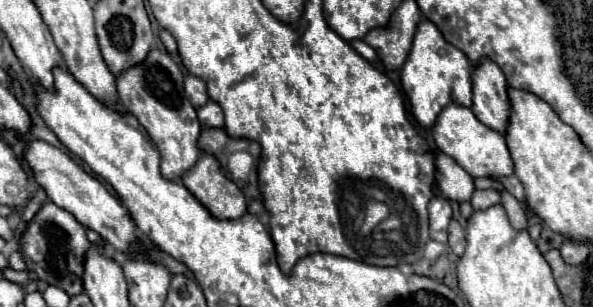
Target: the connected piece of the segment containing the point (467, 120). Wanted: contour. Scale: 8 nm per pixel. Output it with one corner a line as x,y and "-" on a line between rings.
450,104
442,110
442,114
438,116
434,128
434,142
436,148
450,156
456,164
460,164
472,178
480,178
480,176
494,176
494,178
502,178
502,176
512,176
514,174
514,160
508,152
506,140
502,134
490,130
486,124
482,124
470,108
464,106
456,106

